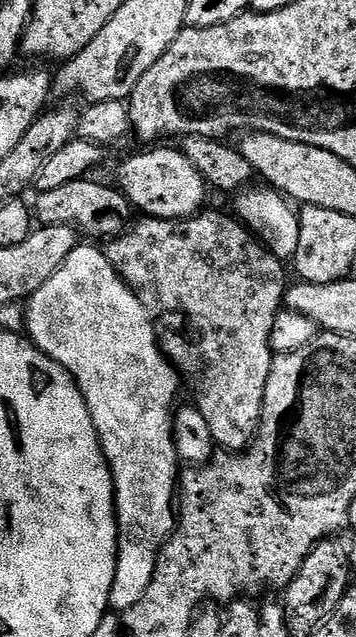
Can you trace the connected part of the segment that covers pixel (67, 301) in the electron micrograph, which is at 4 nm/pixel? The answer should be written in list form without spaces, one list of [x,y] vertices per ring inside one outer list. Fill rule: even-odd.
[[[88,242],[77,243],[76,249],[70,254],[70,258],[66,258],[66,262],[62,262],[62,266],[58,266],[58,270],[54,270],[54,274],[46,282],[46,286],[42,286],[42,290],[38,290],[33,296],[28,297],[26,301],[26,335],[38,350],[45,352],[54,362],[58,362],[58,366],[65,368],[75,380],[78,390],[90,410],[94,430],[100,439],[106,462],[110,466],[110,474],[114,482],[114,494],[116,495],[116,529],[118,530],[118,538],[116,539],[116,573],[114,574],[114,586],[110,586],[110,602],[108,606],[113,613],[123,614],[126,610],[130,610],[130,606],[134,606],[134,602],[138,602],[142,598],[142,594],[146,594],[146,586],[150,586],[150,578],[154,576],[154,566],[160,553],[160,547],[168,541],[168,537],[172,535],[172,531],[176,529],[178,523],[176,503],[178,500],[178,477],[182,468],[178,463],[176,444],[172,441],[172,416],[174,414],[174,405],[177,403],[177,401],[175,402],[176,391],[179,390],[180,384],[182,385],[182,380],[177,369],[172,367],[168,357],[164,355],[164,351],[156,343],[156,329],[150,323],[144,307],[138,302],[138,298],[133,294],[132,289],[125,284],[120,275],[110,266],[107,255],[101,249],[99,252],[98,249],[91,248],[91,246],[96,246],[91,243],[88,243],[89,245],[84,243]]]

